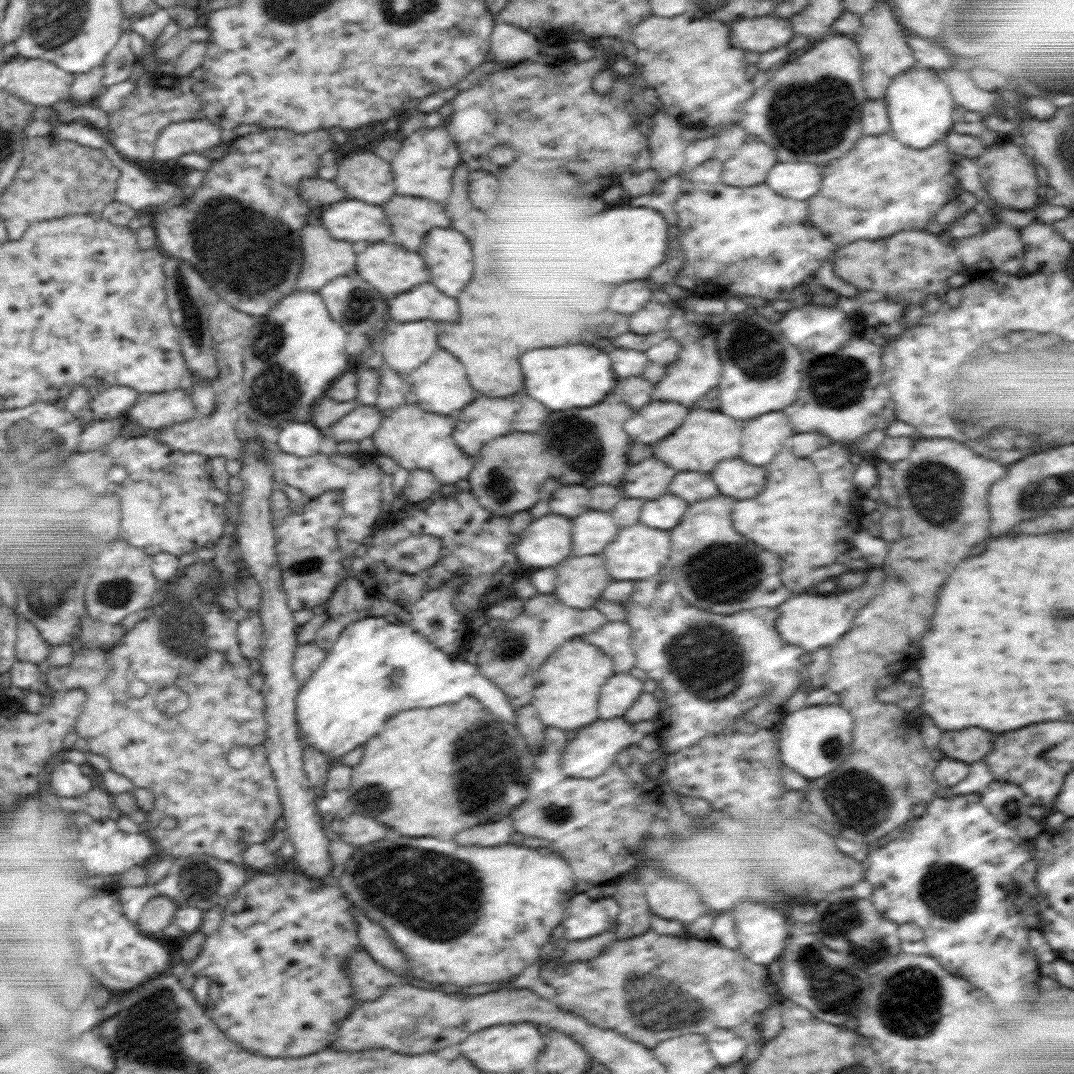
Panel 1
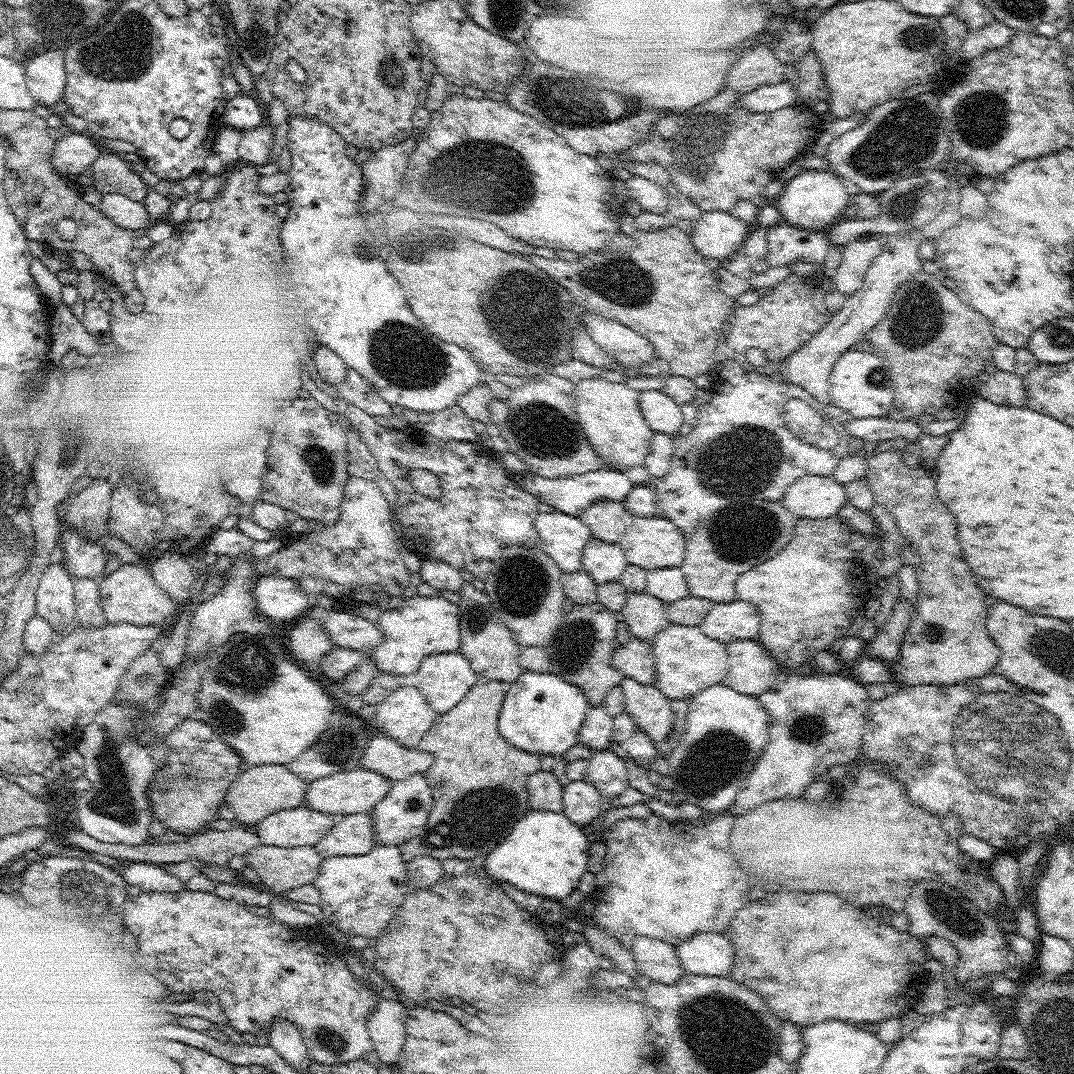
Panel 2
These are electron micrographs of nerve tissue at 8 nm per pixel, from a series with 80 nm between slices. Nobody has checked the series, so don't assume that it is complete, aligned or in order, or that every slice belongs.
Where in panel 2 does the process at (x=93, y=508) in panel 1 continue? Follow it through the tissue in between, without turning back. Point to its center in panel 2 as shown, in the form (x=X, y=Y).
(x=89, y=507)

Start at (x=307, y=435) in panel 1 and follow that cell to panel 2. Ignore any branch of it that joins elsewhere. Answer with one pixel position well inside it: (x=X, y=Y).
(x=279, y=598)

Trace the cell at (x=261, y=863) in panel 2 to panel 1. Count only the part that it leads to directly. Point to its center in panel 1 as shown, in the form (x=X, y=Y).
(x=365, y=177)

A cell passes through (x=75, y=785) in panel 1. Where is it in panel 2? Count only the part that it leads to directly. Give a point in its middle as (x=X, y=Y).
(x=132, y=215)

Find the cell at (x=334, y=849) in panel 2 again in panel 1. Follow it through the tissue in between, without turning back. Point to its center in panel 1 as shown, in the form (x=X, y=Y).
(x=412, y=219)

